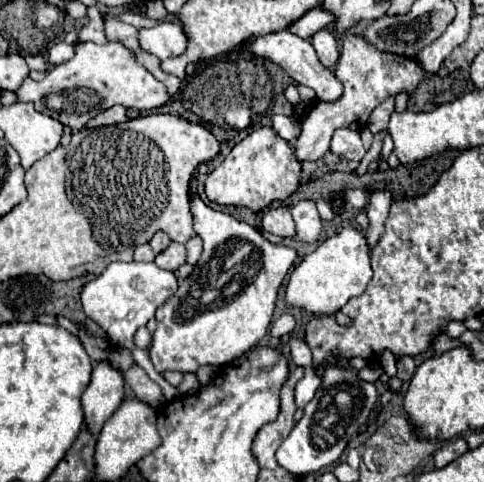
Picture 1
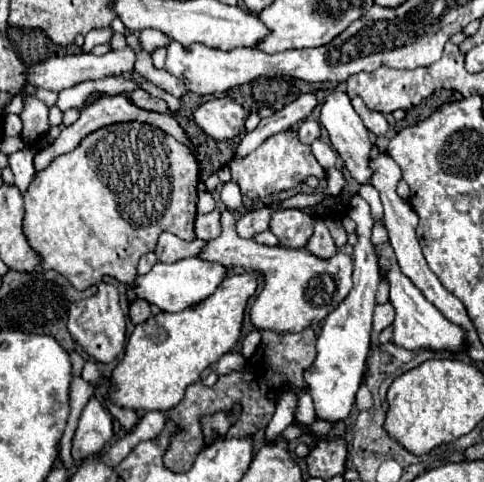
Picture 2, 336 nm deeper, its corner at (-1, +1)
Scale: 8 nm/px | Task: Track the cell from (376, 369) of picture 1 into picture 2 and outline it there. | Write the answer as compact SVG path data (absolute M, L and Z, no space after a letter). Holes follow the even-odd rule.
M363 185L359 189L359 195L371 205L371 215L375 219L375 225L373 225L373 233L371 233L371 243L375 247L375 255L377 255L377 261L379 261L379 271L381 275L385 275L385 281L389 283L389 303L395 307L395 321L393 321L393 343L409 349L409 351L415 351L415 349L433 349L433 351L441 351L441 349L447 349L447 351L461 351L465 347L465 331L461 331L461 327L449 323L449 319L445 319L441 315L441 311L429 303L425 299L425 295L413 285L413 281L401 273L399 265L397 265L397 259L395 259L395 253L393 253L393 247L389 243L389 235L387 235L387 229L385 229L385 223L383 223L383 205L381 205L381 199L379 199L379 191L373 187L373 185Z

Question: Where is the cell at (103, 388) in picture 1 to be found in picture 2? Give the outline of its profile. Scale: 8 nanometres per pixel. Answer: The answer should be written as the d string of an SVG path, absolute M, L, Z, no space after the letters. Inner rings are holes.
M91 397L79 417L79 425L73 435L71 451L73 461L81 463L91 455L101 453L111 441L111 437L113 437L113 419L103 409L103 405L95 397Z

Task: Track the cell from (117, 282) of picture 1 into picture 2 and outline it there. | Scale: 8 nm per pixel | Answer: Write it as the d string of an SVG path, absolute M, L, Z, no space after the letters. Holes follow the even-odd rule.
M187 257L181 261L175 261L171 265L167 263L157 263L147 275L137 277L135 289L127 291L129 301L133 299L145 299L153 305L157 305L161 311L183 311L191 305L201 303L203 299L207 299L209 295L213 295L219 287L219 283L227 277L227 267L223 267L221 263L213 263L213 261L205 261L199 257Z

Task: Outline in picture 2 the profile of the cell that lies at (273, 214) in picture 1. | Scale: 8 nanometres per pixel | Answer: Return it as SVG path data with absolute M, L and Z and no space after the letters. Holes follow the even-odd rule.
M285 209L277 211L271 217L269 229L275 233L283 247L305 247L309 237L313 235L317 217L303 213L301 209Z

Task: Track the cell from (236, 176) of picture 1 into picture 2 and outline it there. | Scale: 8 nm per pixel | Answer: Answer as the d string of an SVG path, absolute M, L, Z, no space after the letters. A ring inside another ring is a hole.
M295 129L275 133L245 159L231 161L229 169L231 169L233 181L239 183L241 193L249 199L263 199L263 197L279 193L283 189L293 189L311 175L317 179L325 179L325 169L313 157L311 145L301 143Z

